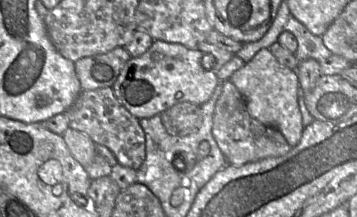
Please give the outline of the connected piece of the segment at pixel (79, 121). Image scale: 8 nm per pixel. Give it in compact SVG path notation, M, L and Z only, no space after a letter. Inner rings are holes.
M112 88L82 90L65 114L69 120L69 128L81 131L95 143L106 146L121 166L137 170L144 163L146 158L144 130L139 119L119 102Z

